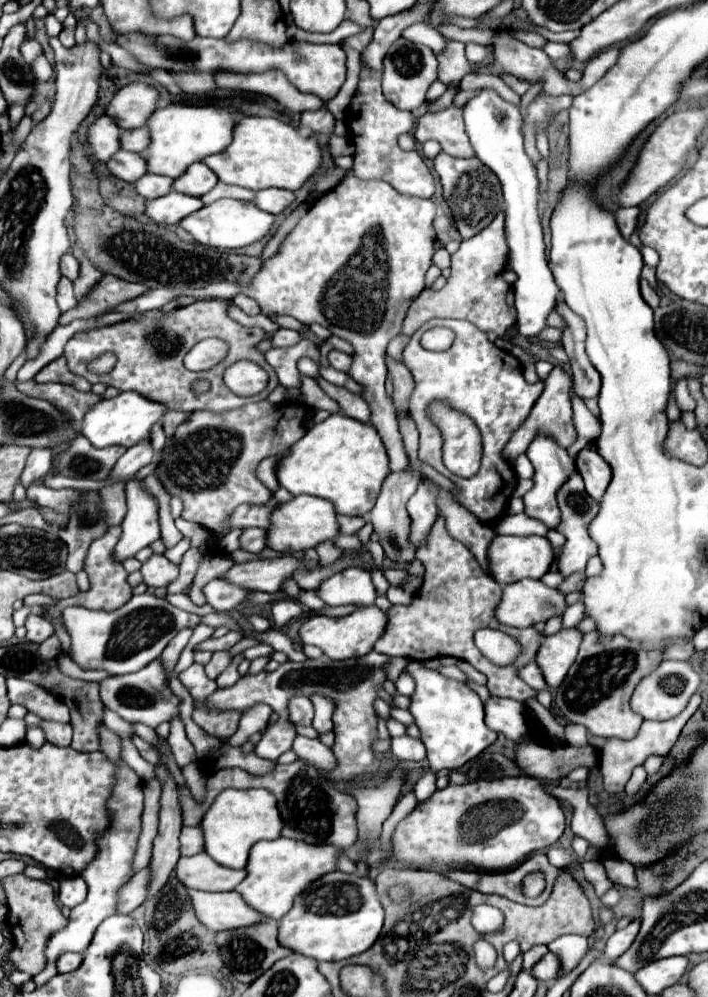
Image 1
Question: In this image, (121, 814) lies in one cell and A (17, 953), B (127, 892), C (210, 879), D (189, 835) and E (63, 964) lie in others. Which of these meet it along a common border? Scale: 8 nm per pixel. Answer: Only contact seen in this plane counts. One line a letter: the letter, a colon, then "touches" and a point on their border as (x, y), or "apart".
A: touches (45, 946)
B: touches (117, 893)
C: apart
D: apart
E: touches (63, 954)

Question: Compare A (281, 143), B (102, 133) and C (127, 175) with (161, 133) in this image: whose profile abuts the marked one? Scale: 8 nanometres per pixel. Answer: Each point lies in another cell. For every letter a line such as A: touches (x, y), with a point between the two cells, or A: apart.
A: touches (227, 146)
B: apart
C: touches (144, 162)

